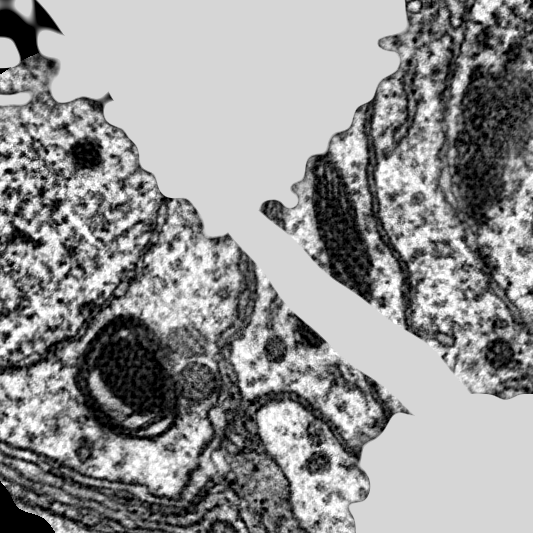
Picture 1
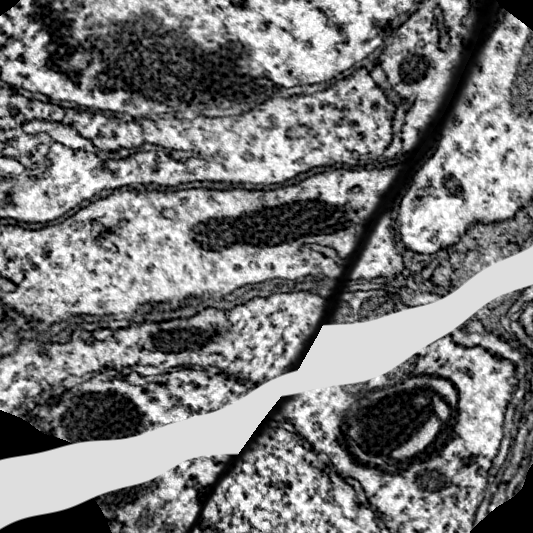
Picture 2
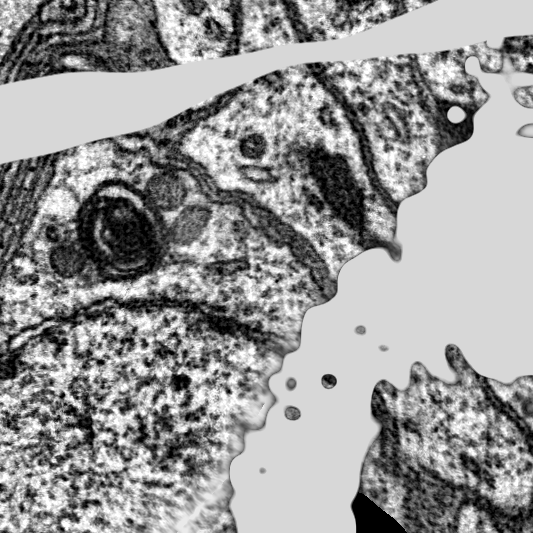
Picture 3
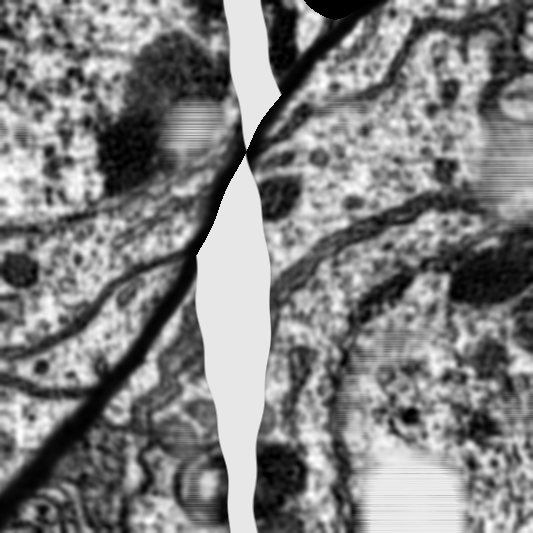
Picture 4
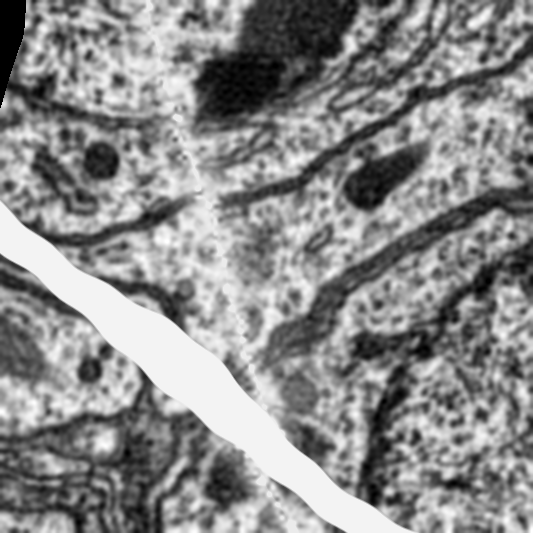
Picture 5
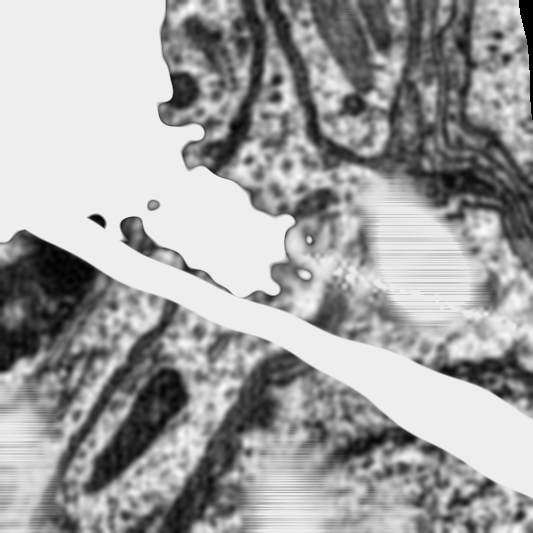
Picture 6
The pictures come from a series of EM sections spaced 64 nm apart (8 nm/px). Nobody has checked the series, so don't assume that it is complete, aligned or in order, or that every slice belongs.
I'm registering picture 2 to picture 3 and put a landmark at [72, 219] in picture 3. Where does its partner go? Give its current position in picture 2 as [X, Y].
[455, 442]

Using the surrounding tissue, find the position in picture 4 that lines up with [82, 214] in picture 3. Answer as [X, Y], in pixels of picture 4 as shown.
[204, 522]

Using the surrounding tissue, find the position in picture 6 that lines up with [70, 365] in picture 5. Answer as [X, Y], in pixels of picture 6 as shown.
[347, 83]

